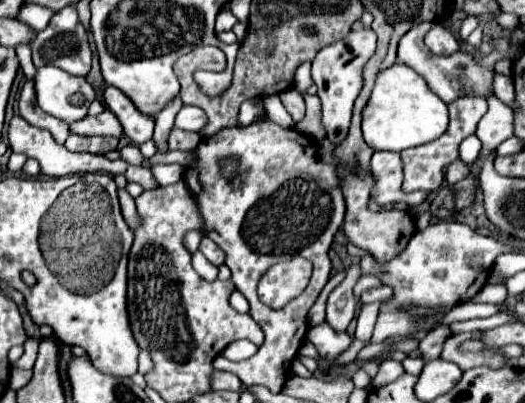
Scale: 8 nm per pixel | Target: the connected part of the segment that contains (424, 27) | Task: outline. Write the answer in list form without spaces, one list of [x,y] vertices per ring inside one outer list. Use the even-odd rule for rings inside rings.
[[[423,22],[423,24],[417,24],[415,28],[411,28],[399,42],[399,52],[397,52],[399,58],[397,60],[411,66],[415,72],[419,72],[427,80],[429,88],[447,104],[455,102],[455,98],[463,98],[463,96],[469,96],[469,94],[477,94],[481,98],[487,98],[493,92],[493,76],[495,76],[495,72],[491,68],[485,68],[481,64],[481,60],[475,58],[469,52],[451,54],[451,56],[435,56],[435,54],[431,54],[431,50],[423,42],[423,38],[429,32],[431,26],[433,26],[431,22]]]

